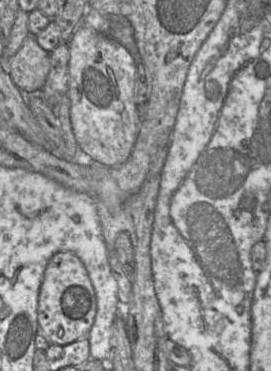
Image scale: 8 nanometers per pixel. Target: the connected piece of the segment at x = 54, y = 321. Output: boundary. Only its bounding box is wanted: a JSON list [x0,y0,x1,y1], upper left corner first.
[37,251,96,345]

